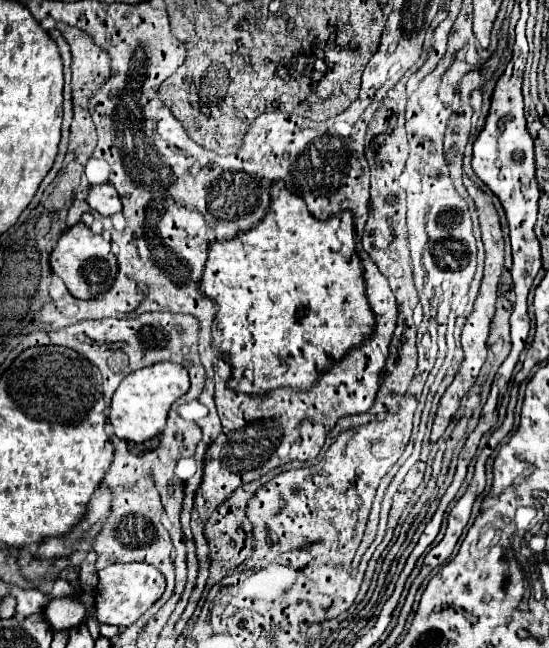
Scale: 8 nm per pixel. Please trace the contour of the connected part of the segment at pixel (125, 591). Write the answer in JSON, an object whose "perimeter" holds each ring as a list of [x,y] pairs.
{"perimeter":[[[111,564],[99,572],[99,584],[95,590],[95,612],[101,624],[129,626],[137,622],[163,594],[165,578],[155,566],[149,564]]]}

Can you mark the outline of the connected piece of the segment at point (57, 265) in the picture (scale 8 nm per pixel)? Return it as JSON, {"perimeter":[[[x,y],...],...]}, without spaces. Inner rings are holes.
{"perimeter":[[[79,222],[73,228],[69,228],[67,232],[63,232],[63,236],[59,238],[59,242],[51,254],[51,270],[65,282],[67,290],[75,298],[93,300],[93,298],[97,298],[97,294],[105,292],[115,282],[117,258],[111,250],[109,242],[105,242],[101,236],[93,234],[83,222]]]}

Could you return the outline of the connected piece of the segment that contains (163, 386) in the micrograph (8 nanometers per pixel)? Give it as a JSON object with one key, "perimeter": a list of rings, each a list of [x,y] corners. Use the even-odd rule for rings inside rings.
{"perimeter":[[[159,362],[155,366],[147,366],[131,372],[115,390],[111,400],[109,422],[115,430],[115,436],[141,444],[145,440],[155,438],[163,432],[169,416],[169,408],[175,400],[179,400],[189,390],[189,374],[179,364]]]}

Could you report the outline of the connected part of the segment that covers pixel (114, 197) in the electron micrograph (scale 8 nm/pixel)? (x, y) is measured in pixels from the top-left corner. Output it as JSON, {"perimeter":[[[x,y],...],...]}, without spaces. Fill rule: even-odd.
{"perimeter":[[[101,184],[101,186],[91,186],[89,188],[89,196],[87,196],[87,204],[99,212],[101,216],[113,216],[119,214],[123,210],[121,206],[121,198],[117,194],[117,190],[111,184]]]}

